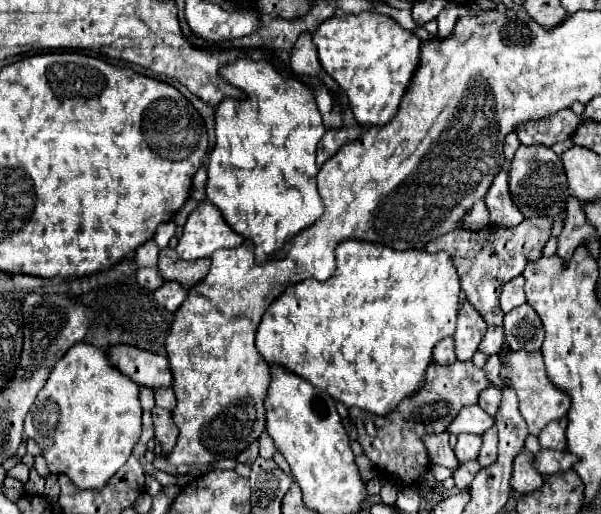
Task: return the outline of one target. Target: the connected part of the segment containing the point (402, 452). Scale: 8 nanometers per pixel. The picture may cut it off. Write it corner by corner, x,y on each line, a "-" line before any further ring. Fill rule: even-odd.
470,360
456,362
450,366
440,366
432,362
426,370
422,390
418,390
410,398
404,398
394,412
386,416
376,416
360,408
350,408
350,420
358,428
358,442
362,444
364,456
368,456
370,462
386,476
400,480
402,488
416,488
430,464
426,446
420,444
420,436
446,432
450,420
464,406
476,404
480,392
488,386
490,382
486,380
484,370
476,368

